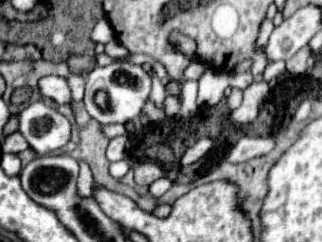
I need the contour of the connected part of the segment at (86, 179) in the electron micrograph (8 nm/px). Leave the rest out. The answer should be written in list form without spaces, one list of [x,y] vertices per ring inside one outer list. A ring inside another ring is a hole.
[[[83,160],[79,162],[79,168],[81,168],[81,172],[79,172],[79,182],[77,182],[79,194],[81,194],[81,196],[91,196],[91,170],[89,170],[89,166],[87,166]]]

